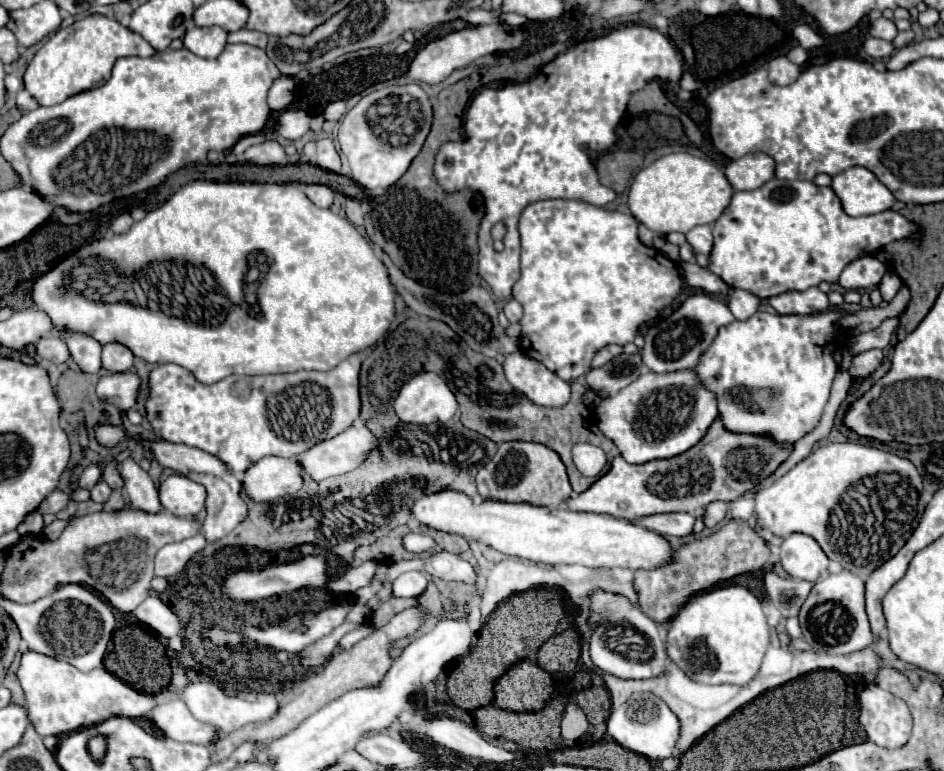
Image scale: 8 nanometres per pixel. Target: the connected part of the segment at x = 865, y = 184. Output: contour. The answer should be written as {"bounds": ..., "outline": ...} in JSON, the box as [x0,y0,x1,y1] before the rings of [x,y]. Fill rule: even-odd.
{"bounds":[831,166,895,216],"outline":[[[853,166],[837,174],[831,188],[841,198],[841,204],[849,216],[877,214],[889,210],[895,204],[891,190],[863,166]]]}

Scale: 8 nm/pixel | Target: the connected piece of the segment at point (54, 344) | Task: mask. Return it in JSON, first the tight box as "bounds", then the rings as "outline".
{"bounds":[37,336,69,364],"outline":[[[43,336],[37,344],[37,354],[43,358],[43,360],[51,360],[55,364],[61,364],[61,362],[67,362],[69,360],[69,350],[67,350],[67,344],[59,338],[53,338],[53,336]]]}

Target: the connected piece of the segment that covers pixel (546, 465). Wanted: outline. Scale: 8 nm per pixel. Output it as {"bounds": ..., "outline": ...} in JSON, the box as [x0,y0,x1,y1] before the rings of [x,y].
{"bounds":[477,442,573,508],"outline":[[[503,442],[497,454],[477,472],[477,490],[481,498],[529,502],[537,506],[561,508],[573,494],[565,466],[557,452],[535,442]]]}

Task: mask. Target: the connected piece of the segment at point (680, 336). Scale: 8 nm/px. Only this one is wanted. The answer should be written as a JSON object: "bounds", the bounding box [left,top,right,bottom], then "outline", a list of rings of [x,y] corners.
{"bounds":[641,292,735,374],"outline":[[[703,292],[689,294],[671,316],[661,320],[657,326],[649,328],[649,332],[645,336],[645,346],[641,350],[645,366],[659,374],[695,368],[699,358],[705,354],[705,350],[715,340],[719,328],[731,324],[733,320],[735,320],[733,314],[729,312],[729,308],[723,302],[713,300]]]}

